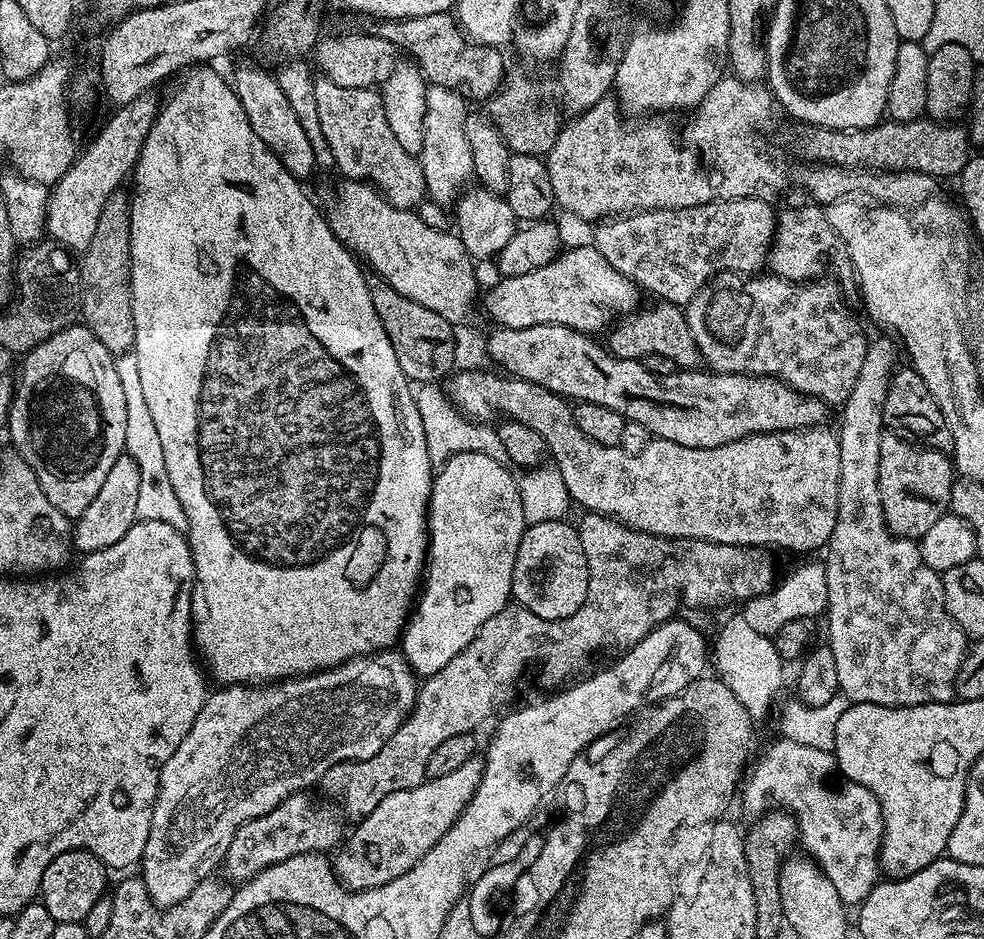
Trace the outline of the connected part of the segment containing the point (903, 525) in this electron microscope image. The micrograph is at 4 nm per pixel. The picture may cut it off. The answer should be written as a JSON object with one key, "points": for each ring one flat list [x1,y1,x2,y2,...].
{"points":[[885,431,878,458,878,490,884,521,894,535,919,541,938,518,949,515,953,479,954,465,945,453,921,448]]}

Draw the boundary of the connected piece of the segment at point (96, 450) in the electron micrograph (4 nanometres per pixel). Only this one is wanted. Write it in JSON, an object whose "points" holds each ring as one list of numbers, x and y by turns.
{"points":[[77,322,64,328,58,334,46,338,37,348,32,348,23,357,24,365,20,368,20,380,15,381,14,391,12,393,12,405,8,411,8,423,6,431,12,439,11,447,17,456,22,457,26,466,34,470,38,478,38,486,42,486,42,494,50,498,50,503,54,505,54,510,62,510,62,514,69,518,77,518,83,514,88,506,94,502,98,495,98,490,102,489,102,482,106,479,106,474,113,469,115,462,120,456,125,455,124,443,126,442,126,394,122,390,122,382,118,378,116,369,116,356,94,338,94,334,83,323]]}

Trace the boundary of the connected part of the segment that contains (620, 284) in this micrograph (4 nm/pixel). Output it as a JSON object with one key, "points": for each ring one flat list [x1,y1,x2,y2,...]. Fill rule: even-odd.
{"points":[[595,246,561,251,555,260,538,270,517,277,505,276,497,281,485,296,483,293,482,308,484,304,493,325,514,330,553,324,600,334,596,332,603,333,617,318,637,311,642,304,641,289,626,278,626,274,614,270]]}

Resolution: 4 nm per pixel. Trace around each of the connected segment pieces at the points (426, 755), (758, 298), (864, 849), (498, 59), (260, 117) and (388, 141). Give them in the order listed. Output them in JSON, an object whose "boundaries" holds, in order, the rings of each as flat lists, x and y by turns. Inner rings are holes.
{"boundaries":[[[596,512,585,515,584,525,579,525,580,540,588,553,588,589,586,602,570,618,565,620,547,620,538,618,538,614,530,614,520,604,512,602,503,608,490,622,478,630,474,642,462,650,442,670,427,677,419,685,416,694,416,707,412,713,390,734,390,738,374,754,374,758,365,760,347,760,338,766,330,766,326,774,320,777,319,791,324,792,331,803,337,805,349,821,359,822,370,814,388,794,395,791,410,790,425,783,428,771,426,762,430,762,430,754,446,742,446,738,454,738,454,734,475,733,476,727,483,720,488,720,512,696,520,675,527,670,528,664,535,660,544,663,544,676,548,680,564,680,571,672,576,672,599,648,620,648,627,650,639,642,643,636,650,634,659,624,673,619,676,612,685,604,688,608,712,608,715,604,732,604,752,600,756,596,766,594,772,588,771,555,759,548,739,548,737,544,711,544,705,540,671,540,665,536,655,536,645,532,635,532,609,516,599,516]],[[720,272,696,291,694,298,686,306,686,315,688,317,688,329,690,334,694,334,694,342,700,351,701,361,715,373,773,376,775,380,780,380,783,384,789,384,791,388,798,390,802,394,812,396,816,400,823,400,825,405,832,406,832,404,836,404,836,406,843,406,847,402,849,394,854,390,854,382,858,382,858,374,862,374,862,362,866,362,870,340,869,337,864,337,864,328,856,321,855,314,844,305,844,296,840,293,839,286,831,284,830,281,824,280,825,278,813,278,807,282,797,282,784,280,775,274,764,275,752,274,745,279,738,272]],[[776,738,754,764,755,760,751,765,752,773,750,768,742,784,745,810,752,818,763,816,766,809,792,813,796,818,799,843,804,843,803,851,823,870,830,886,838,890,838,898,842,898,846,906,858,906,862,903,882,876,880,843,884,837,884,823,878,798,874,798,874,794,870,794,866,786,858,786,858,782,843,776,832,752,814,750,814,746,802,746,802,742]],[[448,12,426,14,422,18,409,20,381,20,375,25,375,35,386,38,391,44,402,46,415,58,425,77,434,78,435,83,453,88,469,101,491,101,505,83,504,52,477,44,464,35,459,23]],[[240,64,230,75,232,89,242,102,242,110,246,110,246,118,250,126,254,126,254,134,266,142,266,146,286,166,286,170,295,180,308,182,312,172,317,171,314,149,310,146,310,138,306,138,306,130,302,130,302,122,294,115,286,94,282,94,282,86,278,86,275,75,266,72,256,64]],[[320,78,314,86,314,98,318,102,318,122,322,122,322,134,334,154,335,171,341,172,341,177,371,184,395,208,415,209,428,191,426,178,419,159,411,156,402,148,398,138,394,138,394,130,390,130,390,122,386,120,383,95,375,88,347,88,327,78]]]}

